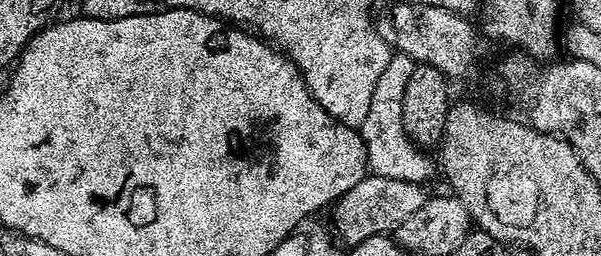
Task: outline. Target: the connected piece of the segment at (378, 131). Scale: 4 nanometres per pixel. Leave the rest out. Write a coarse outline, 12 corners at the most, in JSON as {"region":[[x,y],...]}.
{"region":[[393,54],[358,130],[371,174],[424,185],[402,101],[417,65]]}

